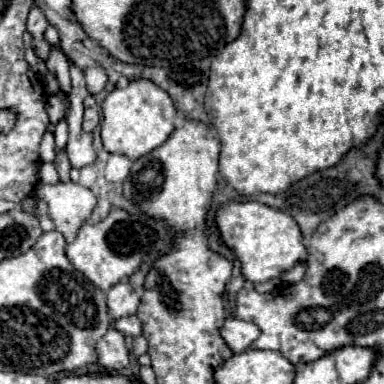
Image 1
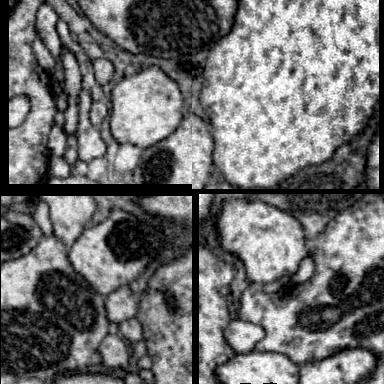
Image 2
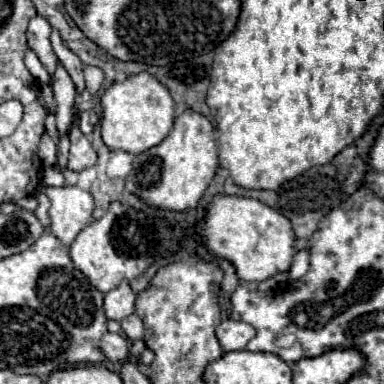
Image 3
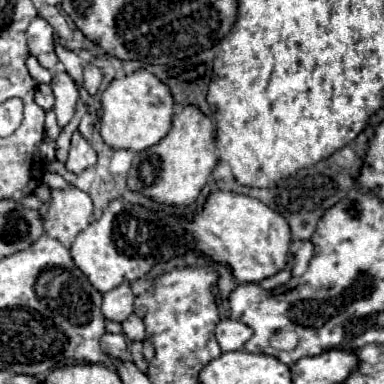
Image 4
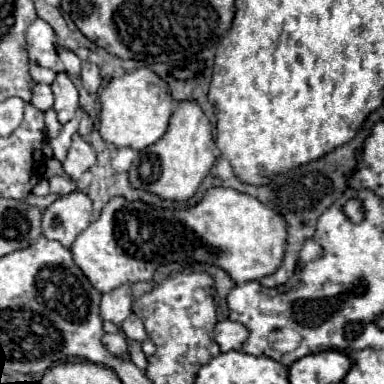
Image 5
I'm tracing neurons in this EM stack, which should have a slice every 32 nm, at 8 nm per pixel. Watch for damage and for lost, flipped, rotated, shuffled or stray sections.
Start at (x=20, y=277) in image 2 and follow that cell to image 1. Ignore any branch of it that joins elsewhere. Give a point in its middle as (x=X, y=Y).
(x=35, y=314)

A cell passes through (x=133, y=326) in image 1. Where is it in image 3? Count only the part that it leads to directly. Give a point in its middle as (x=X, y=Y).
(x=132, y=326)

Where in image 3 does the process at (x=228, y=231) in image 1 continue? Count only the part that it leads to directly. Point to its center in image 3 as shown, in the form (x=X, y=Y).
(x=261, y=242)

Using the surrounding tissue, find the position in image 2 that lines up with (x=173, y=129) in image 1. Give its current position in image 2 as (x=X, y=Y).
(x=182, y=121)

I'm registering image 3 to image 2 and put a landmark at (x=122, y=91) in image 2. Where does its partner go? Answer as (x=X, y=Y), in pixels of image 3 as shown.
(x=113, y=99)

